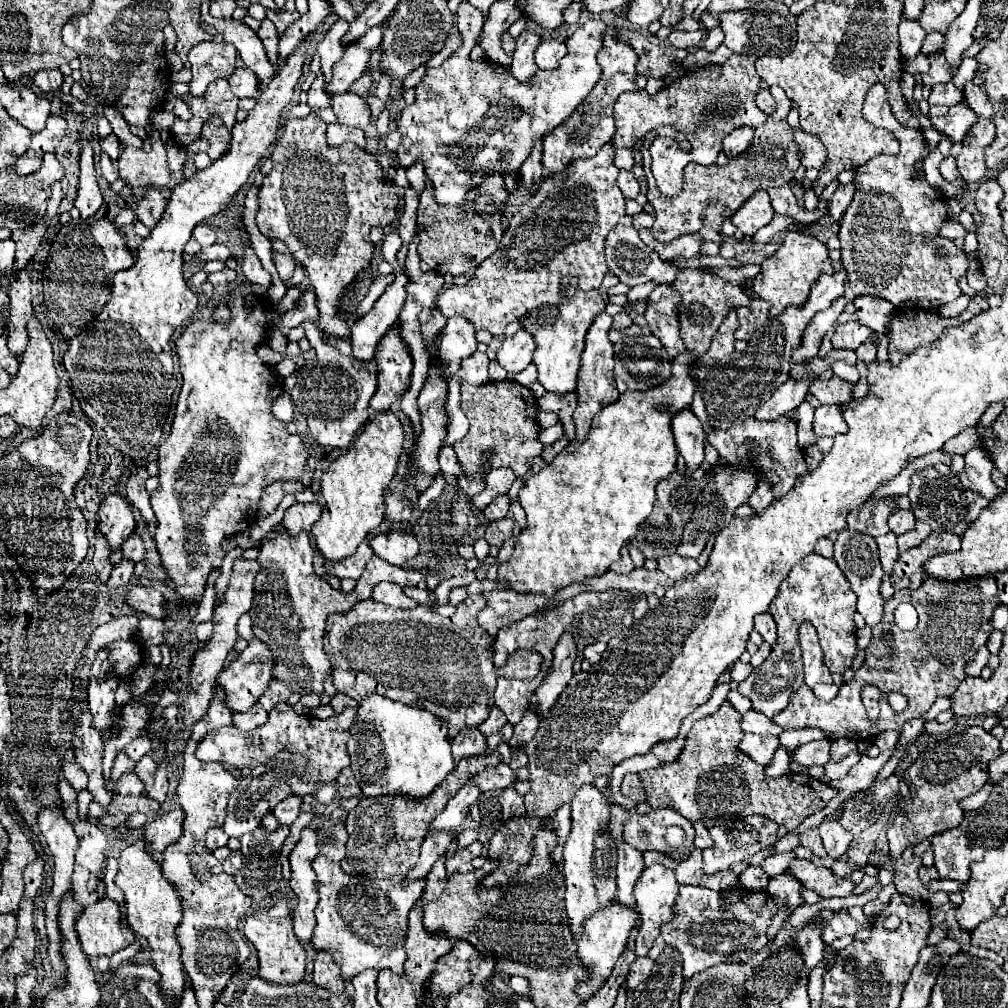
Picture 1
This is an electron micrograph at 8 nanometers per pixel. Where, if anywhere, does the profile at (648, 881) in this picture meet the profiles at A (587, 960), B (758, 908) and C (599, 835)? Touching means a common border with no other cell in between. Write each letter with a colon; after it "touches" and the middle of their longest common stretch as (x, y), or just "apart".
A: touches (638, 913)
B: touches (673, 910)
C: apart

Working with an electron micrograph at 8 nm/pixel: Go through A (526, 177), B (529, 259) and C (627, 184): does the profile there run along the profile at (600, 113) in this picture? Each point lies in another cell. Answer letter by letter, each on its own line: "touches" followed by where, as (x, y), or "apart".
A: touches (541, 156)
B: touches (581, 159)
C: apart

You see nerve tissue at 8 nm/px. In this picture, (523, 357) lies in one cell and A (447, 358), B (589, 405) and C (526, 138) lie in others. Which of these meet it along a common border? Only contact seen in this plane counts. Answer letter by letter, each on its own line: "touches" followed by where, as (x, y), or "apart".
A: apart
B: apart
C: apart

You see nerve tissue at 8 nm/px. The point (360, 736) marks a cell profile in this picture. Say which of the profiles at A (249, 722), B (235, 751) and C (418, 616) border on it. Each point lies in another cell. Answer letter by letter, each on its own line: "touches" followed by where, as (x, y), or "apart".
A: apart
B: touches (349, 738)
C: touches (412, 706)

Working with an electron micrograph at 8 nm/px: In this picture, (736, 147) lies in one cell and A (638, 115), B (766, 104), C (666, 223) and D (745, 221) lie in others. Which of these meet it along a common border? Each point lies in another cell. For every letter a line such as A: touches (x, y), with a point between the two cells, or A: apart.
A: touches (731, 131)
B: apart
C: touches (747, 147)
D: apart

